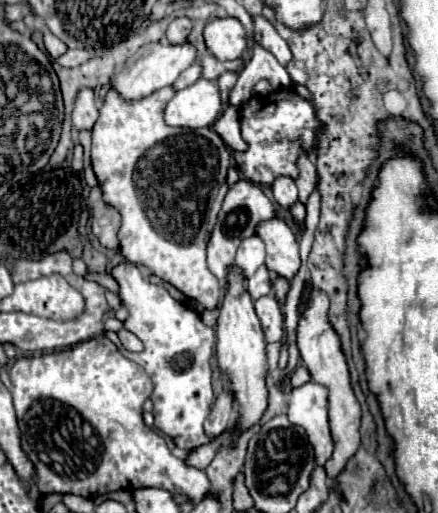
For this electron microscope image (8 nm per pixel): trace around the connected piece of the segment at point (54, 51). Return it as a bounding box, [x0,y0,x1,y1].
[44,32,68,58]

